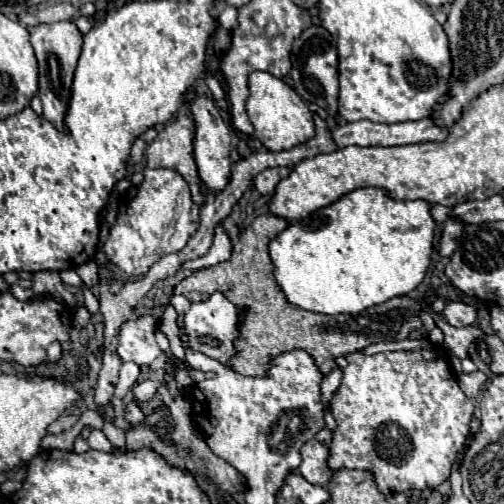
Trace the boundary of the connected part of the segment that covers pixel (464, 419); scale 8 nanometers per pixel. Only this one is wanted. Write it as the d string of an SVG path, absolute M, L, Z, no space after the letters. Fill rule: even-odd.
M434 346L434 350L384 352L376 356L354 352L348 354L346 360L348 366L344 368L342 384L330 402L338 428L330 444L328 466L332 470L354 468L374 472L378 488L384 494L410 488L438 488L450 478L450 468L466 442L470 432L468 424L474 412L474 402L460 390L456 374L448 366L448 354L440 346Z

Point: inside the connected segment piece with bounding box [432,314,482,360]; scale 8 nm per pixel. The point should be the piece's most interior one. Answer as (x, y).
(457, 341)

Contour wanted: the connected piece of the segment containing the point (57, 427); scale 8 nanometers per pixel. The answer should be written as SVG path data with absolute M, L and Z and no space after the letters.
M74 414L60 416L56 422L52 422L52 424L48 426L48 432L50 432L50 434L54 434L54 432L64 432L64 430L72 428L72 426L76 424L76 420L78 420L78 416L74 416Z

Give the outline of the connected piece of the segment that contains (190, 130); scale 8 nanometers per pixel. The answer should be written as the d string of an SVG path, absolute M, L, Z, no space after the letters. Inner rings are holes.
M178 116L174 122L166 124L146 150L146 166L174 168L176 172L180 172L192 190L194 202L202 204L204 196L200 192L200 178L192 154L194 128L196 126L190 116Z

